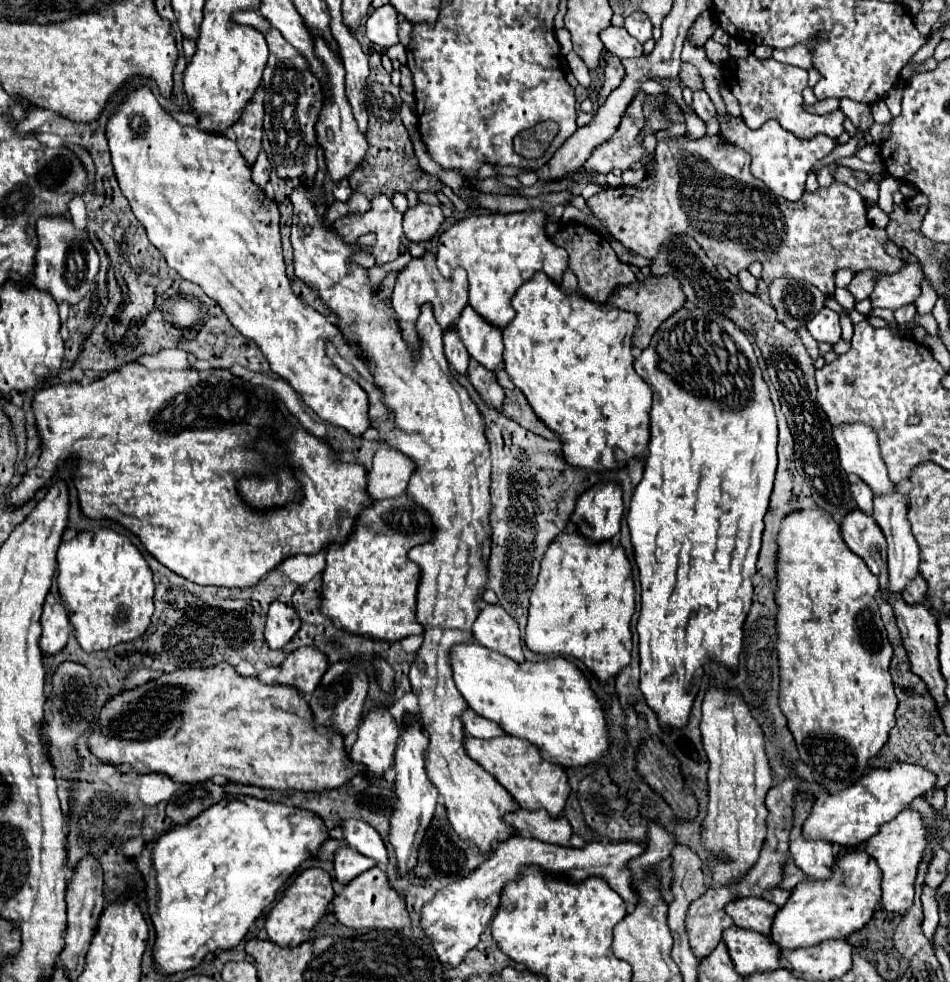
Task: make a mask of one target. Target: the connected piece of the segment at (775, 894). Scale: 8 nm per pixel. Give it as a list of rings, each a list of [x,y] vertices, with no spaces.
[[[770,889],[770,891],[764,891],[762,897],[768,899],[768,901],[772,901],[772,903],[776,903],[778,907],[782,907],[782,905],[788,901],[790,891],[784,891],[784,889]]]

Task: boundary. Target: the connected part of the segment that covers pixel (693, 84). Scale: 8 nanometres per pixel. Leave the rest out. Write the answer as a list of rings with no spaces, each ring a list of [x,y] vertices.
[[[682,63],[682,73],[680,73],[680,79],[682,83],[692,89],[692,91],[700,91],[702,89],[702,77],[698,73],[698,69],[690,63]]]

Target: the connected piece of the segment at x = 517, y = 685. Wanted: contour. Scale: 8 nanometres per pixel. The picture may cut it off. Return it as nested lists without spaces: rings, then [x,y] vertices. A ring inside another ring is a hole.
[[[468,641],[450,649],[450,667],[454,683],[470,707],[460,715],[468,735],[492,739],[508,733],[526,739],[544,753],[544,759],[560,767],[588,765],[598,761],[608,749],[606,713],[572,661],[554,657],[540,663],[516,663]]]

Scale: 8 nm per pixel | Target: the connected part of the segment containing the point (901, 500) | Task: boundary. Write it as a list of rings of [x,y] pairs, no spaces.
[[[896,487],[892,493],[888,495],[874,495],[874,521],[880,525],[882,533],[886,535],[888,541],[888,575],[890,575],[890,591],[902,595],[902,589],[908,581],[914,579],[914,575],[918,573],[918,543],[912,537],[910,531],[910,523],[906,519],[906,511],[908,511],[908,501],[904,497],[904,493],[900,493]]]

